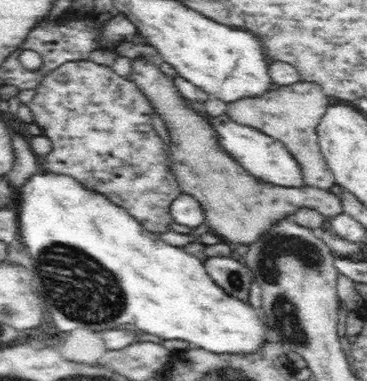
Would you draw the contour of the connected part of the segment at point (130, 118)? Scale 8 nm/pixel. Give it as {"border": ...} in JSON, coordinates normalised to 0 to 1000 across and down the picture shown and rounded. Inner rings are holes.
{"border":[[[237,155],[158,173],[109,210],[95,236],[90,260],[74,270],[87,312],[150,378],[150,388],[109,417],[117,446],[210,470],[237,499],[275,507],[322,543],[341,546],[411,612],[436,619],[469,606],[463,593],[480,583],[466,567],[463,541],[493,501],[447,373],[411,323],[417,283],[373,223],[313,192],[302,176]]]}

